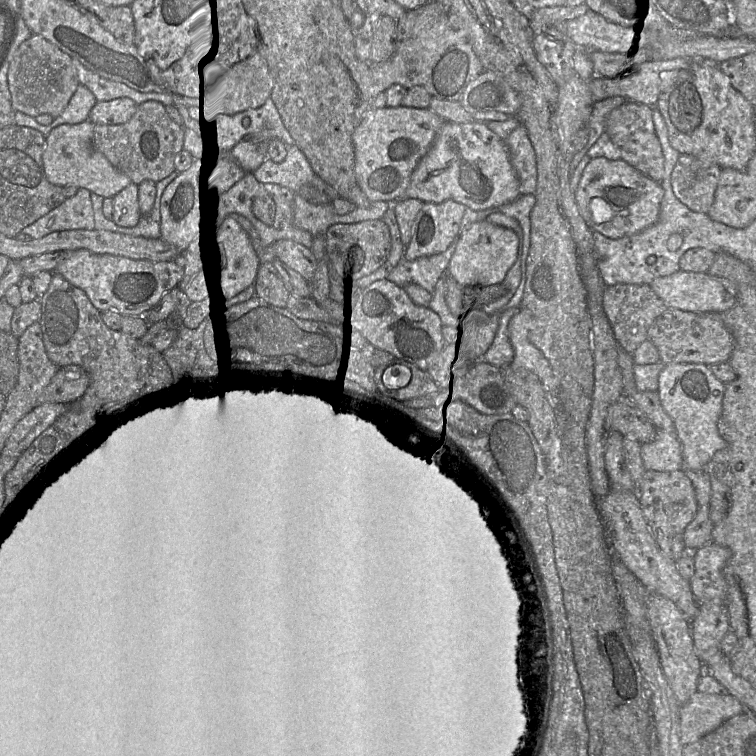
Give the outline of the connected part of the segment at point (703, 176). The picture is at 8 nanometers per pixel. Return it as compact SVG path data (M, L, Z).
M682 154L671 175L673 193L692 211L707 214L714 202L720 175L718 165Z

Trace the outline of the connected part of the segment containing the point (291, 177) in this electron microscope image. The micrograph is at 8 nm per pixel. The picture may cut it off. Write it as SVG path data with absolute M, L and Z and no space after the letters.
M292 145L288 147L282 162L275 163L267 159L254 172L254 176L261 183L277 184L294 192L311 182L315 173L305 155L296 145Z

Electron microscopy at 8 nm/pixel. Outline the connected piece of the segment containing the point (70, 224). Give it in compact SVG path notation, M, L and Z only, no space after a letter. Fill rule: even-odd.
M78 188L77 193L25 227L22 232L32 239L40 239L52 232L66 230L95 229L91 192Z

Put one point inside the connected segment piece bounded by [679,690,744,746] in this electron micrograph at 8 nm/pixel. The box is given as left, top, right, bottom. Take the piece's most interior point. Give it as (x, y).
(703, 713)

